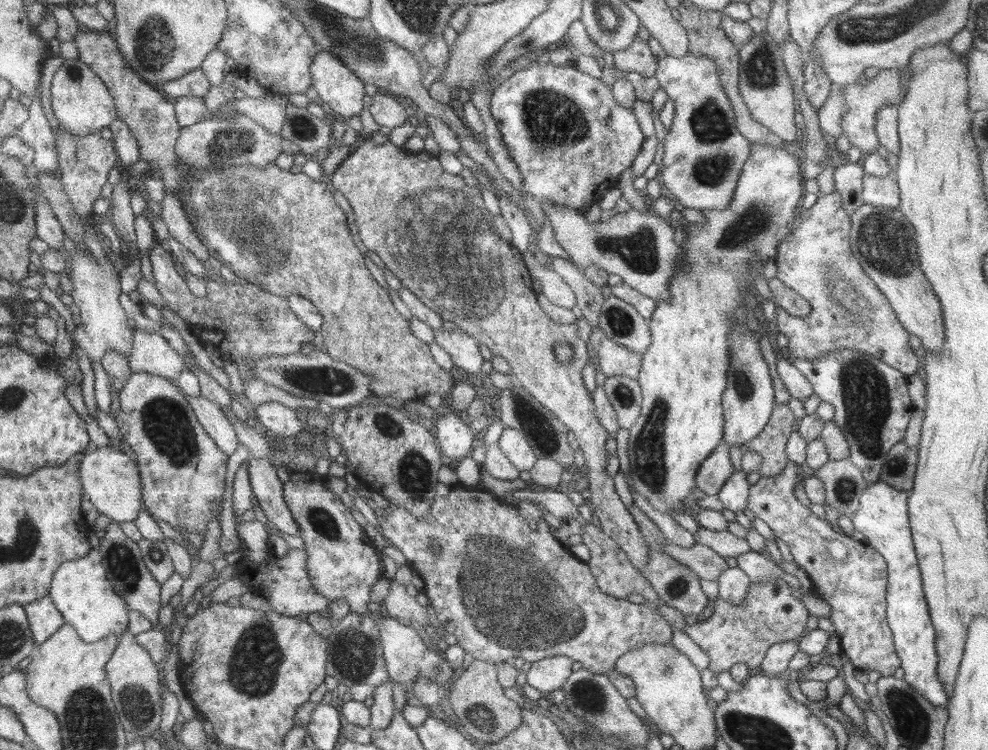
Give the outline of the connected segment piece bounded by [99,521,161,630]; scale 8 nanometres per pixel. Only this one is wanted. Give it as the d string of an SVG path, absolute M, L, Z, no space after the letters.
M112 521L105 528L105 534L103 540L99 544L100 562L106 572L106 578L112 583L112 586L116 589L116 592L125 600L128 610L138 610L140 614L143 614L152 624L158 624L158 629L161 630L161 624L159 624L159 611L160 608L160 588L161 584L152 577L152 574L146 569L144 565L141 550L138 543L134 542L129 536L124 534L120 523Z

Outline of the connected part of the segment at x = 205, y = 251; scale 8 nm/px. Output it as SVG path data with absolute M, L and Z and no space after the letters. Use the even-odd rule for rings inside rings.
M166 192L161 206L163 207L161 217L168 225L170 236L173 236L182 246L186 247L198 260L207 264L211 254L210 250L196 234L179 196L175 192Z

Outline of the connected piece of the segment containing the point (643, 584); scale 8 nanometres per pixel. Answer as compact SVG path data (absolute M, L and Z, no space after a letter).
M591 522L580 523L575 530L582 536L582 544L586 544L590 551L590 561L587 566L591 574L596 579L598 588L616 598L626 599L629 594L636 593L643 596L648 604L661 604L659 596L652 588L649 580L632 565L632 562L626 557L626 554L618 546L615 540L604 534L601 527L593 525Z

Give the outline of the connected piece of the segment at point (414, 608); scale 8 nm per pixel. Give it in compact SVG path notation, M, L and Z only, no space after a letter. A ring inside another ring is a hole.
M391 579L390 593L380 606L385 606L388 615L399 620L411 620L419 629L424 630L429 623L426 607L420 605L416 598L406 593L406 586L396 579Z

